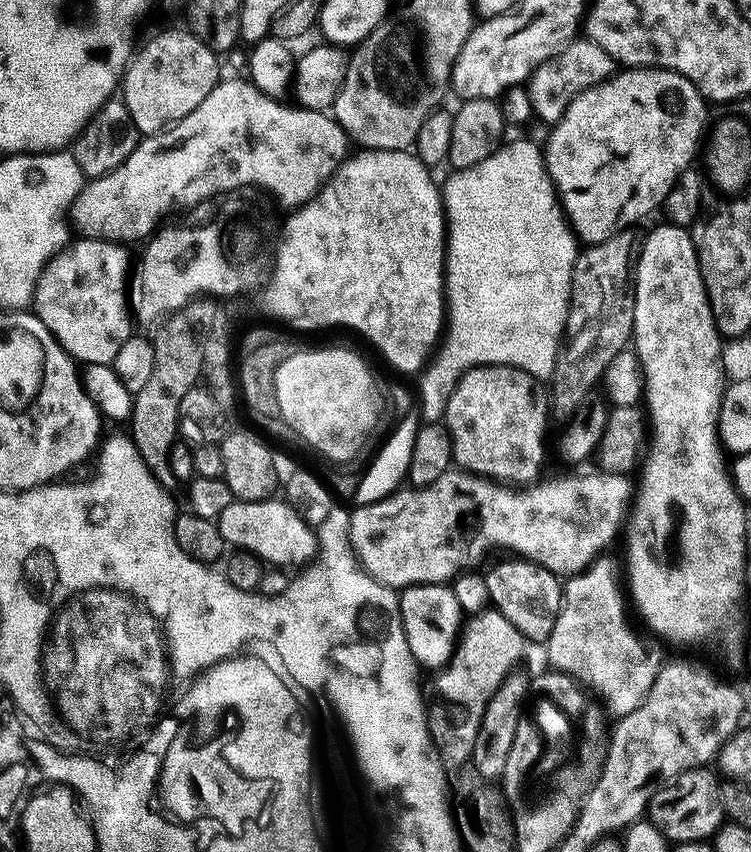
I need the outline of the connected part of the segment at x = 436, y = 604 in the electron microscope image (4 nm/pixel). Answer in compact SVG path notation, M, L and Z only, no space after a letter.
M413 584L403 589L398 599L406 642L417 665L443 669L452 659L462 636L462 613L451 587L443 584Z

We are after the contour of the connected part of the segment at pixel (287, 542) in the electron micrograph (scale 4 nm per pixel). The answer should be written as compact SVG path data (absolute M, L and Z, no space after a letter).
M280 498L266 500L234 500L222 510L217 520L219 533L227 545L253 551L261 561L270 560L274 564L298 564L309 561L316 553L318 538L315 531L298 514L287 501Z

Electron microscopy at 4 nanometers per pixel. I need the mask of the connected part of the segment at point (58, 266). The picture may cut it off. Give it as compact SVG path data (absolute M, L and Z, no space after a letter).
M80 238L77 241L77 244L72 242L61 247L60 251L40 271L36 292L32 296L34 314L74 361L84 366L92 363L111 365L122 342L126 342L134 332L132 328L134 320L130 315L130 300L126 295L126 285L130 280L128 252L124 249L127 247L123 243L110 240Z

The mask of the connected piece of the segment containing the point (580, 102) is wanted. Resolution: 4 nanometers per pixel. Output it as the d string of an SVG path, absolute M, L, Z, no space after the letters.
M629 67L617 71L569 102L560 119L551 125L548 141L543 141L542 157L560 206L581 245L600 244L621 231L622 225L636 226L632 224L663 205L674 182L695 156L697 159L709 123L707 107L700 91L685 76L665 68Z

